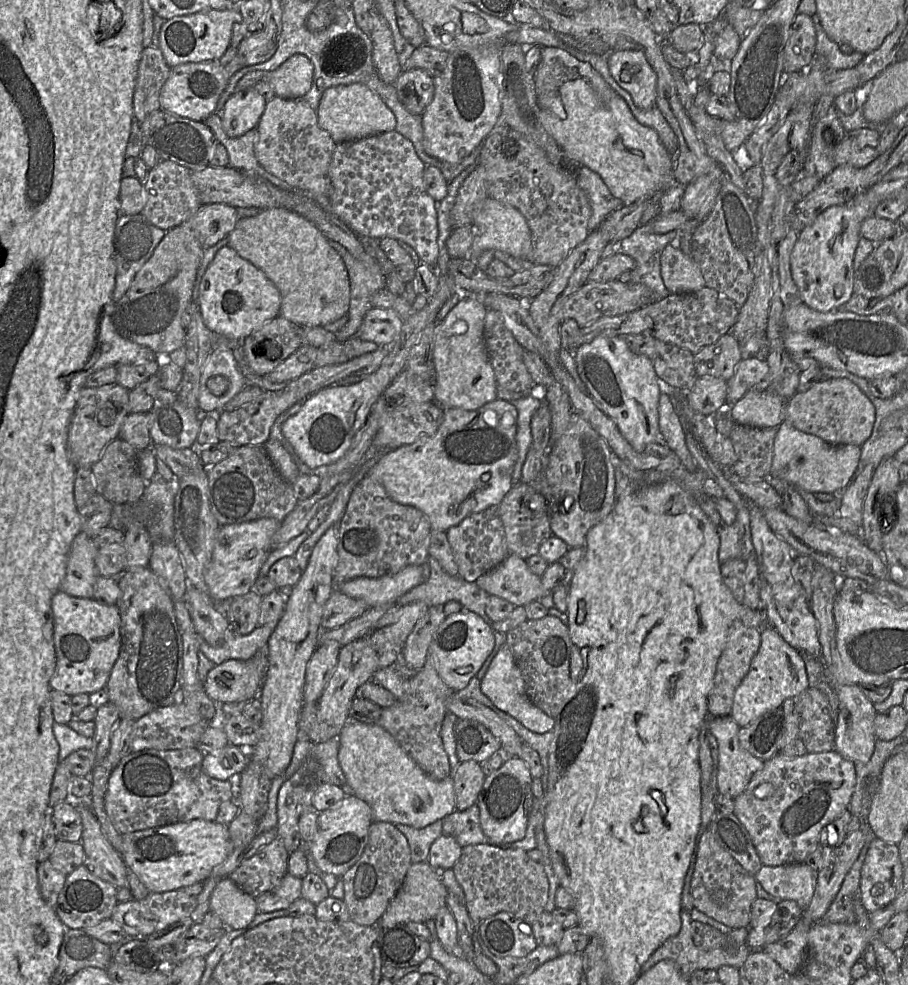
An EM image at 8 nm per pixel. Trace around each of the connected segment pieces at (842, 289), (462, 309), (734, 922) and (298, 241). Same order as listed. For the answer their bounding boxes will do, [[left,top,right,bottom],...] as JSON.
[[790,188,882,312],[434,295,497,410],[690,828,757,929],[227,207,351,327]]

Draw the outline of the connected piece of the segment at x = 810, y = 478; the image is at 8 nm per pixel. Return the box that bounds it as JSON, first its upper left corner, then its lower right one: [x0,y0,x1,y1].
[769,420,861,492]

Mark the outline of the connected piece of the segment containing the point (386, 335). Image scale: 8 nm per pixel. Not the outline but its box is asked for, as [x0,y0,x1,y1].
[356,307,402,346]

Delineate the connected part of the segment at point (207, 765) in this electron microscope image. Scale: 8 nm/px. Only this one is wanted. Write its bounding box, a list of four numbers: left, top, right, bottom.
[202,743,248,780]

